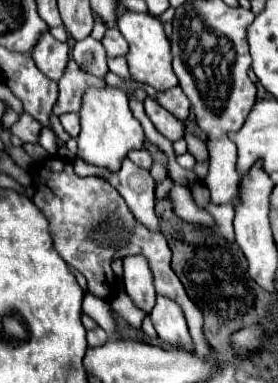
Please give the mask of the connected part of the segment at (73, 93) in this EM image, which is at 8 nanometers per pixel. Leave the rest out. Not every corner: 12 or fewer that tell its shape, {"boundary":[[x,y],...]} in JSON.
{"boundary":[[70,59],[58,81],[60,95],[54,113],[78,113],[82,95],[106,83],[84,75]]}

